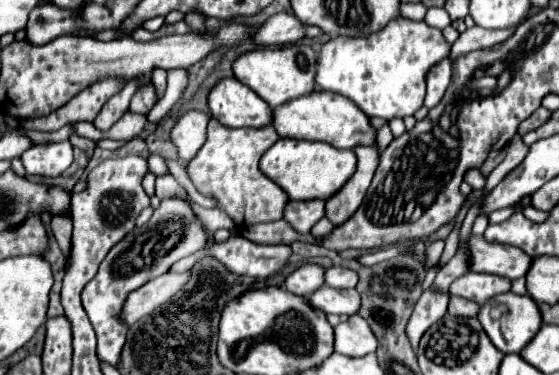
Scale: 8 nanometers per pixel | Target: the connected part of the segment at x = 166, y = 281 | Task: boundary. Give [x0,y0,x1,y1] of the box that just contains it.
[122,270,190,326]

